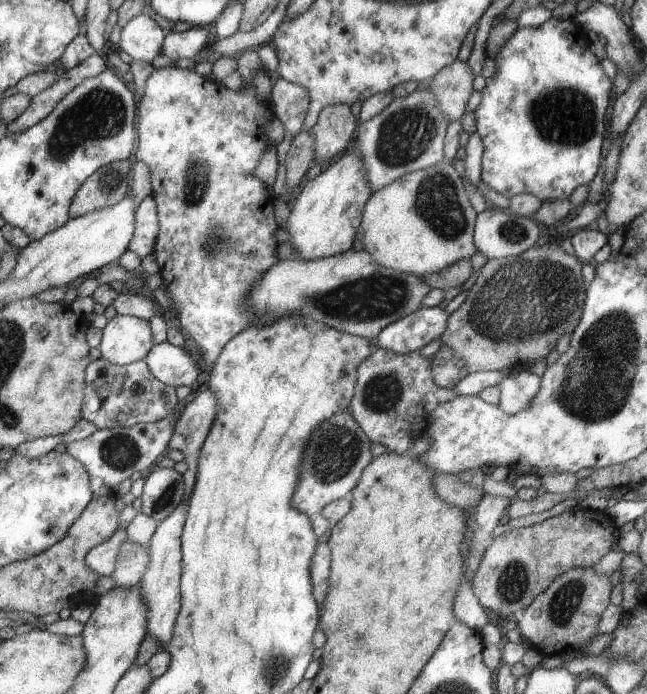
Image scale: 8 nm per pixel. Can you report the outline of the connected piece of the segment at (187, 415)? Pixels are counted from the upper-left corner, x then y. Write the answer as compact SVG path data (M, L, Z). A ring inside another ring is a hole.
M208 388L198 392L179 414L173 428L169 449L175 448L185 454L187 470L184 479L183 501L189 500L196 481L199 454L210 432L217 411L217 398Z

